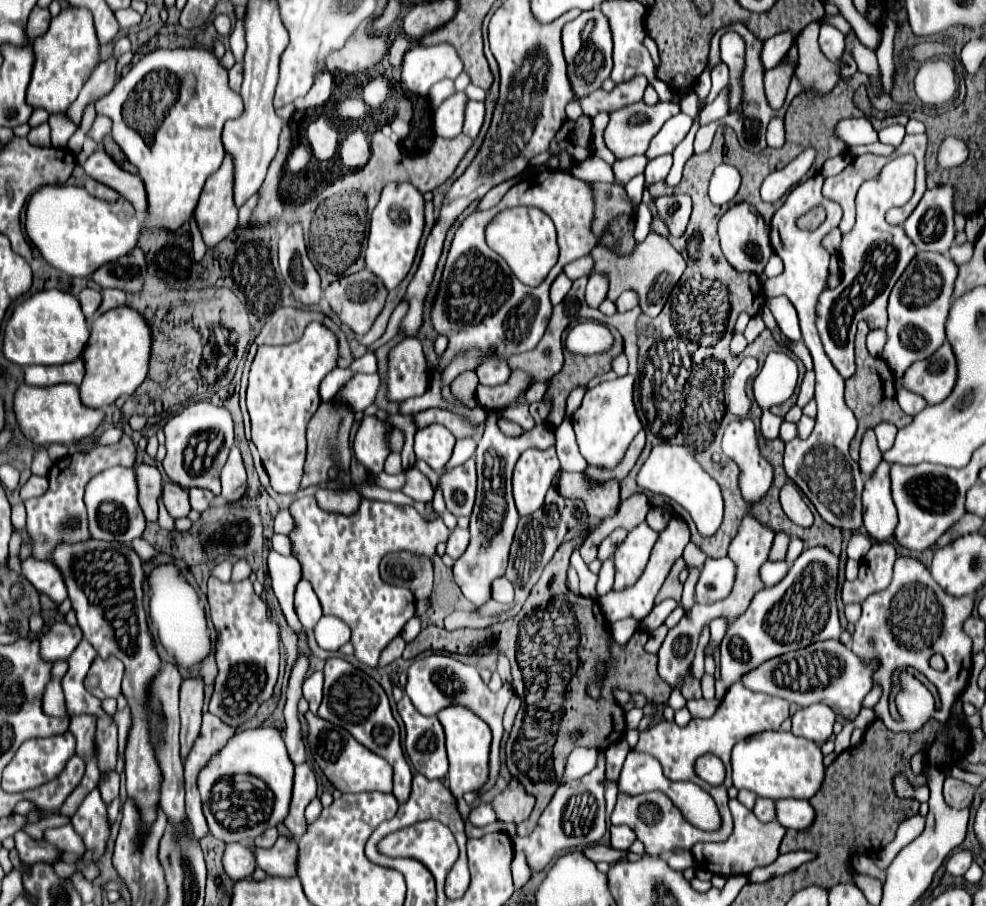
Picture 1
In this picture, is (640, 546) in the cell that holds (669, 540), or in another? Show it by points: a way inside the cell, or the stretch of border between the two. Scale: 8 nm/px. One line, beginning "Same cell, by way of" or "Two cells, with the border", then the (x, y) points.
Two cells, with the border (613, 590), (622, 590), (630, 585), (634, 585), (638, 581), (648, 564), (652, 549), (660, 536), (660, 532)

